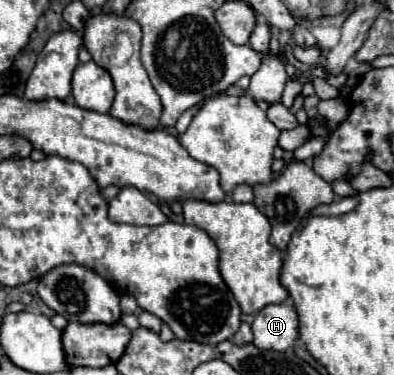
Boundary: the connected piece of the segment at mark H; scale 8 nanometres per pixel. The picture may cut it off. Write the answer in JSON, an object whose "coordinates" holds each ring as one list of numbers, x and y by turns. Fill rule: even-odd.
{"coordinates":[[269,304,263,310,259,310,251,324,253,344,261,350,285,352,295,344,299,336,297,328,299,322,293,306]]}

